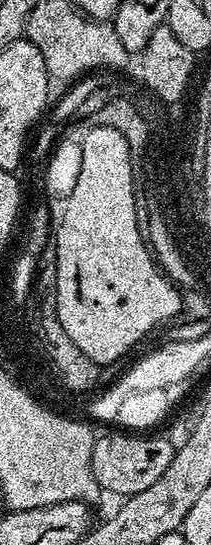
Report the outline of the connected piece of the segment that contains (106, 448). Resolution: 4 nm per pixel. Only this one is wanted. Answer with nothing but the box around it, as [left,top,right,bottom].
[91,431,176,499]

